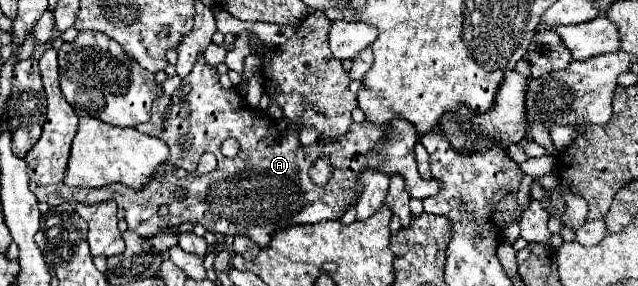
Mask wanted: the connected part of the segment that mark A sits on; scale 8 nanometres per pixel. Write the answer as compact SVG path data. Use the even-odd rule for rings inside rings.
M200 54L194 70L190 72L190 76L186 76L184 80L190 80L190 94L186 96L182 90L178 90L180 100L186 100L190 106L190 116L188 118L180 118L180 104L170 104L172 98L170 96L158 96L154 100L154 108L152 108L152 116L148 122L138 124L136 128L140 132L148 132L150 136L162 138L168 146L180 146L180 140L188 140L192 146L192 152L212 152L218 158L218 168L206 176L200 178L186 178L186 180L178 180L174 176L170 176L168 170L158 172L156 178L152 180L152 184L142 190L142 192L130 192L124 184L112 184L108 186L108 198L112 198L120 208L124 208L124 220L128 229L136 232L142 238L150 238L154 234L158 234L162 228L170 226L178 226L182 222L192 222L192 224L201 224L208 232L222 232L222 234L242 234L252 238L254 244L258 244L260 248L266 248L270 244L272 232L278 232L278 228L290 228L296 224L316 224L322 220L338 220L342 218L342 214L350 208L356 206L356 176L360 176L360 172L364 172L366 168L372 170L382 170L388 176L402 176L406 182L406 190L412 198L424 198L424 196L432 196L436 194L440 188L440 184L436 184L436 180L422 180L418 170L416 170L416 160L414 160L414 144L418 142L416 138L416 128L412 128L412 124L408 124L406 120L394 120L392 122L392 136L386 142L380 142L380 138L384 138L384 128L376 126L376 124L368 124L368 122L360 122L360 124L352 124L352 128L348 130L348 134L340 136L340 140L332 140L326 144L326 148L320 148L320 144L310 144L310 146L302 146L298 140L298 132L288 132L288 130L280 130L278 124L264 112L252 110L248 108L246 100L232 88L232 90L224 90L220 86L220 76L216 72L214 66L210 66L204 56ZM226 138L236 138L240 142L240 152L236 158L224 158L220 154L220 144ZM322 154L332 154L332 162L334 162L334 176L326 186L316 186L310 176L308 176L308 168L314 164L314 160ZM176 186L186 186L188 198L186 200L174 200L172 194L176 190ZM166 204L168 206L168 218L160 218L158 216L158 208Z

